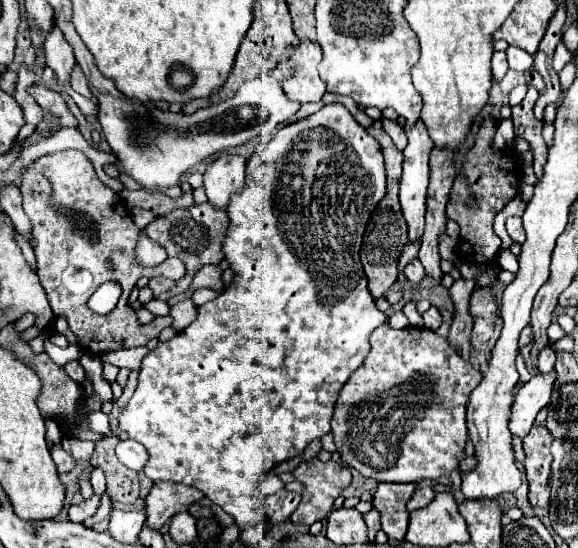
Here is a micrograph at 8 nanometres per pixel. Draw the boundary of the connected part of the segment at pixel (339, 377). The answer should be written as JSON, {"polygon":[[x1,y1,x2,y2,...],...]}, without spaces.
{"polygon":[[325,104,315,114,283,126,269,144,257,146,247,162,247,180,249,182,245,182,245,188,233,194,227,206,229,230,223,240,223,254,229,260,231,270,235,272,231,286,227,286,215,300,199,306,195,322,191,322,185,330,177,332,177,336,169,342,159,342,157,348,143,358,137,390,119,414,117,430,127,432,129,438,141,442,147,448,149,460,143,472,149,480,193,486,201,490,213,504,221,506,227,514,231,514,241,532,257,524,263,524,265,532,269,532,271,524,267,522,265,496,259,492,257,480,263,476,263,472,271,470,279,462,299,456,311,440,321,438,331,430,329,420,333,416,341,386,363,364,363,358,367,358,367,352,371,350,371,332,387,322,387,316,375,306,375,300,367,290,367,278,359,260,359,248,367,220,379,200,385,196,385,166,379,142,375,142,373,136,365,132,365,128,349,114,349,110,343,104]]}

